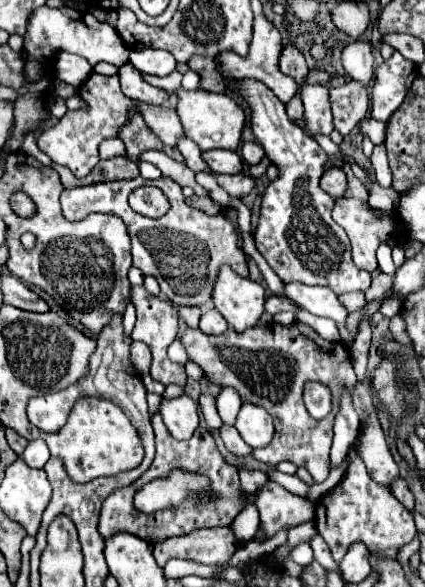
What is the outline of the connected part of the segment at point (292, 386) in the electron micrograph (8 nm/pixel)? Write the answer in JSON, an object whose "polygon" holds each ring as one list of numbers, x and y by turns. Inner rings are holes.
{"polygon":[[297,320,289,326,271,324,249,328,243,334,237,334,233,328,229,328,219,336,209,336,201,330,185,328,181,342,189,354,189,360,203,368,209,382,219,388,235,388,243,402,261,406,273,416,277,440,271,440,271,444,265,448,253,450,253,456,259,462,275,466,287,460,295,466,305,466,315,484,327,478,329,450,333,442,333,426,340,399,345,388,353,394,353,388,357,384,347,346,343,346,341,342,323,340,311,326],[311,380,323,382,331,388,332,410,323,420,311,418,303,404,303,386]]}

